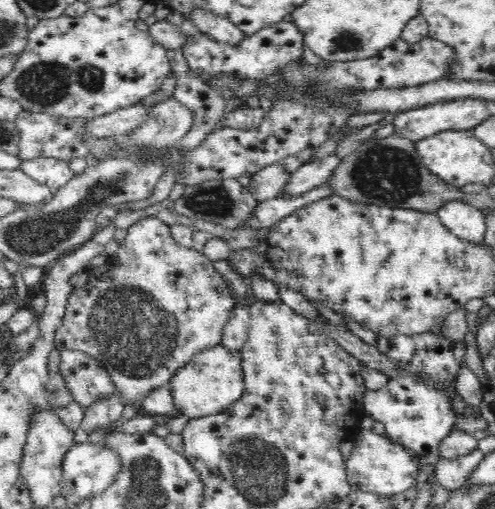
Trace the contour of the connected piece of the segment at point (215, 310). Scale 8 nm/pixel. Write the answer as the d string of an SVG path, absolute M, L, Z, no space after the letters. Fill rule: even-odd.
M155 216L141 218L132 224L127 229L124 242L119 244L119 248L117 252L112 255L111 260L107 258L100 267L87 268L87 271L90 277L88 284L82 289L73 289L67 300L66 315L62 327L58 329L58 333L56 334L55 348L59 351L62 349L79 350L104 364L104 366L107 367L116 393L118 393L120 399L122 399L122 403L124 403L124 405L134 405L140 414L143 409L142 403L145 402L145 399L149 397L154 389L168 384L180 368L185 367L186 363L190 363L194 355L221 343L224 327L230 318L232 309L235 307L236 295L234 291L228 287L224 277L216 270L216 266L212 264L212 260L209 260L202 252L196 251L192 247L187 248L180 245L172 235L170 226Z

